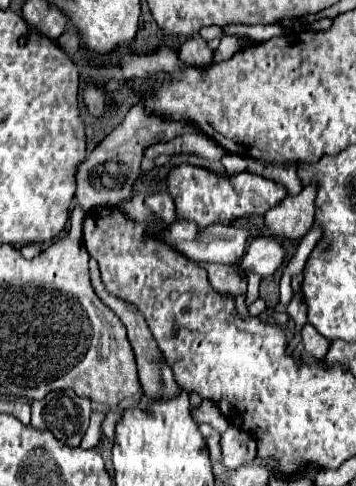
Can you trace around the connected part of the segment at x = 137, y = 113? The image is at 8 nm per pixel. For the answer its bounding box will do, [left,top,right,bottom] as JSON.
[76,104,196,212]

